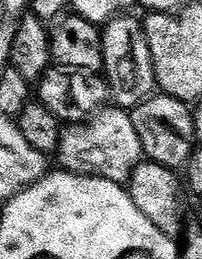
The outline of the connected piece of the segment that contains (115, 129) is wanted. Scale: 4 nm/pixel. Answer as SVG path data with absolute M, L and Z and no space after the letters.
M106 106L86 117L82 122L71 122L59 133L58 167L78 176L100 176L109 182L126 185L133 170L144 159L141 138L133 127L128 109Z

